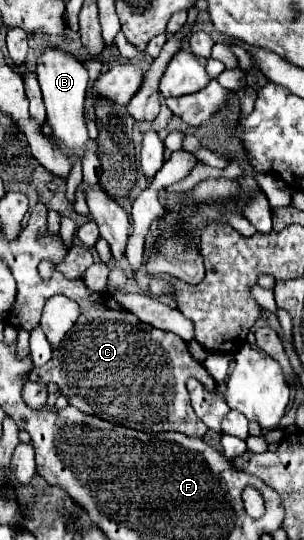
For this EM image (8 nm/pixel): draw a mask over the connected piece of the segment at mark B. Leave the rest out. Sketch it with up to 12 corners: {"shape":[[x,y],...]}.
{"shape":[[43,45],[37,77],[53,137],[69,153],[89,141],[87,69]]}

